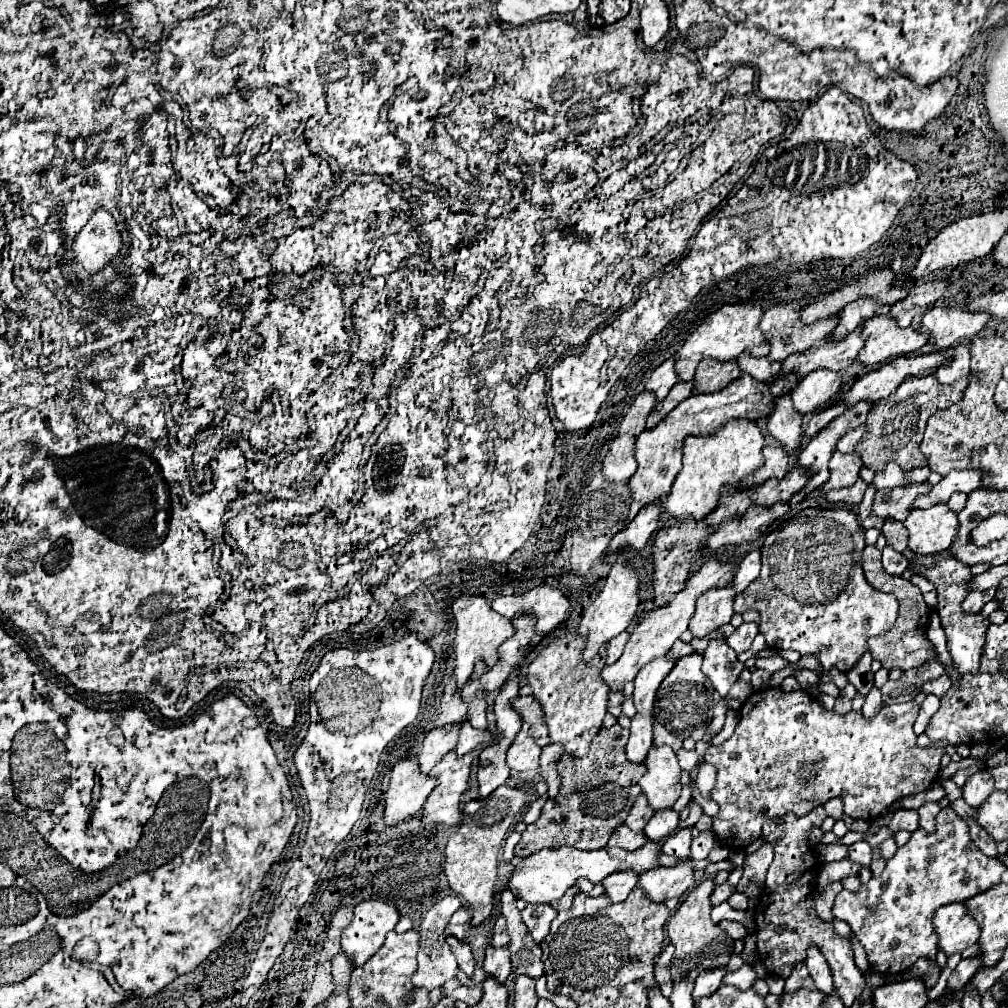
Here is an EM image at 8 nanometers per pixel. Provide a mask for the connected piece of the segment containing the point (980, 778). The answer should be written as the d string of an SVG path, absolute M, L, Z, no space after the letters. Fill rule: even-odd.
M980 770L974 776L970 776L962 788L962 798L966 800L966 804L970 804L972 808L982 804L990 792L994 790L994 778L990 776L988 770Z

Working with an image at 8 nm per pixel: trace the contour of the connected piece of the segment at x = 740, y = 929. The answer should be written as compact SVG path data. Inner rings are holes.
M722 920L720 924L718 924L730 938L734 938L734 940L742 940L744 936L746 936L746 928L740 924L740 922L732 922L732 920Z

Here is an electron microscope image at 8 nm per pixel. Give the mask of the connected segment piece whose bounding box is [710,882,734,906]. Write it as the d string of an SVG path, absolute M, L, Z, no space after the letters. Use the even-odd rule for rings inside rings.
M724 882L724 884L716 886L716 888L714 888L714 892L712 892L712 896L710 896L710 898L712 898L712 900L710 900L710 902L712 902L712 906L716 906L716 904L724 902L732 892L734 892L734 888L732 888L728 882Z

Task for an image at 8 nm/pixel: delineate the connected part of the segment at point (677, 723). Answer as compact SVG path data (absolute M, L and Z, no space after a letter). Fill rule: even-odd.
M698 652L676 660L670 674L662 680L660 692L658 692L660 698L654 704L654 720L660 722L666 730L670 730L680 740L692 738L694 742L700 742L712 720L712 706L714 706L712 690L714 688L710 680L706 680L706 676L702 674L700 666L702 666L702 654Z

